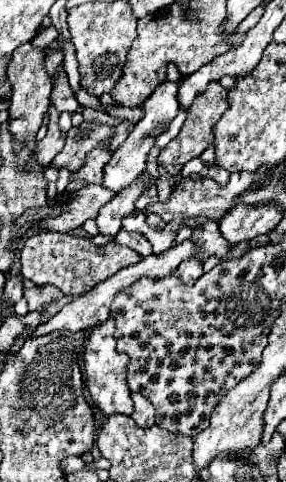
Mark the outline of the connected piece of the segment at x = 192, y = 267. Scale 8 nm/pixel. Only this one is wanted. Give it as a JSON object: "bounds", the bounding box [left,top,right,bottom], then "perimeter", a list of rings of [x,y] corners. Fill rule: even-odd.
{"bounds":[177,260,203,284],"perimeter":[[[183,260],[177,268],[177,274],[185,284],[195,284],[195,280],[203,276],[203,266],[199,260]]]}

